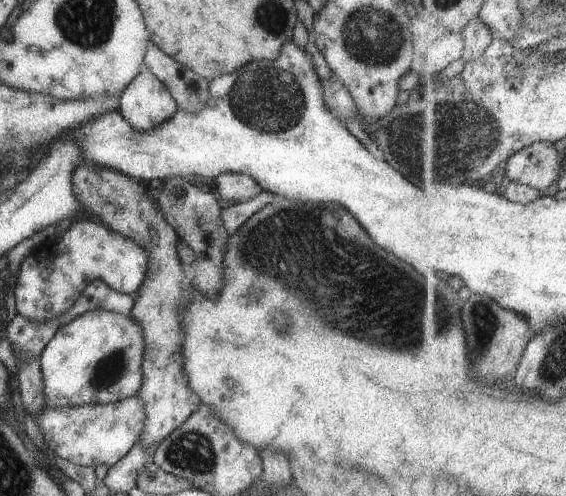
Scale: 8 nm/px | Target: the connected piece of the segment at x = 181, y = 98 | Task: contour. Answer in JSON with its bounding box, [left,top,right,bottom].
[142,41,209,113]

